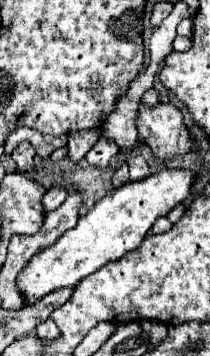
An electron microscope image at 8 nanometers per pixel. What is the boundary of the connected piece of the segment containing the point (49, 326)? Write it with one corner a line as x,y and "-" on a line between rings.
48,318
46,322
42,322
42,324
36,328
36,336
38,336
40,340
56,340
56,338
60,336
60,332
58,332
56,324

